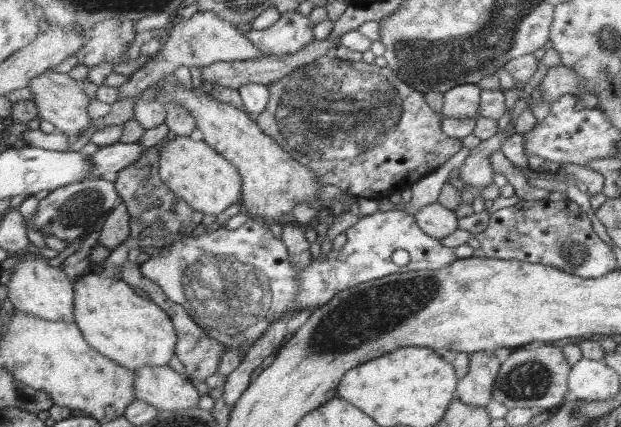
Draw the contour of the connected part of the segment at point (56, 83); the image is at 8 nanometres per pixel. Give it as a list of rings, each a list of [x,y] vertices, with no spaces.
[[[51,69],[46,70],[29,83],[28,88],[34,94],[33,101],[37,104],[39,118],[54,124],[56,130],[67,134],[69,138],[78,138],[92,124],[87,106],[91,98],[86,95],[81,83],[70,78],[68,73],[56,73]]]

